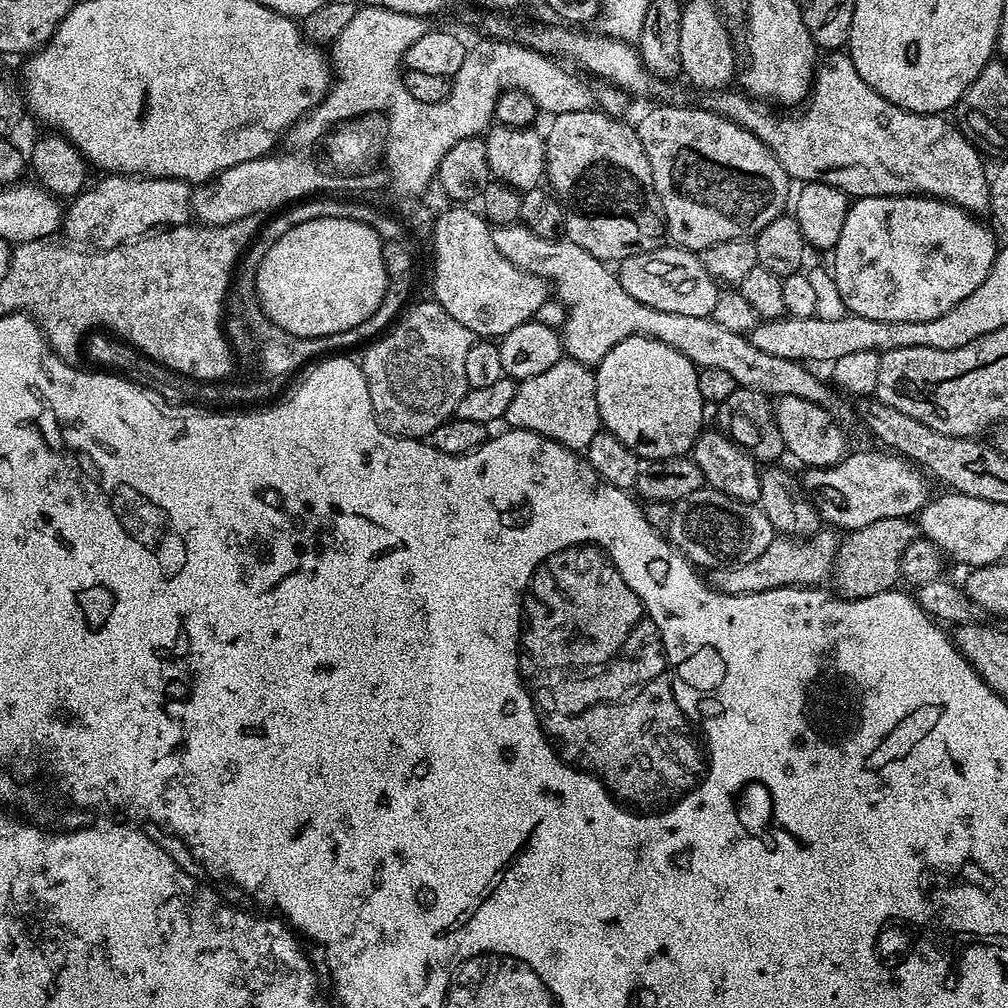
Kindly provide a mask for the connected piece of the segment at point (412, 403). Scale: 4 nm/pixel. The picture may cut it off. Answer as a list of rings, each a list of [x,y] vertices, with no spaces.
[[[427,299],[421,304],[409,303],[391,327],[363,349],[362,367],[366,386],[370,390],[370,406],[380,427],[392,436],[426,438],[431,432],[438,430],[442,422],[455,417],[458,402],[462,402],[469,390],[466,382],[466,353],[478,338],[473,332],[466,330],[462,322],[450,318],[450,314],[446,314],[446,310],[442,310],[435,299]]]

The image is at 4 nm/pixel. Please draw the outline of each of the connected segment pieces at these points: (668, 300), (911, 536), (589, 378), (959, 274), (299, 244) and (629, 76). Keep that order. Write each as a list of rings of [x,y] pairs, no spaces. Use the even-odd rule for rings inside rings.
[[[665,246],[655,248],[642,254],[634,254],[630,258],[619,261],[618,275],[622,290],[630,294],[642,306],[650,306],[654,310],[666,310],[670,314],[697,314],[711,316],[718,302],[721,289],[713,276],[708,275],[706,266],[699,255],[689,252],[687,248]],[[680,276],[697,276],[700,279],[700,308],[692,305],[692,284]]]
[[[907,516],[882,518],[882,522],[870,522],[870,526],[849,531],[841,539],[840,549],[836,551],[831,574],[831,579],[836,580],[835,591],[846,600],[870,598],[874,594],[893,591],[902,576],[900,563],[906,546],[910,546],[917,536],[917,525]]]
[[[562,358],[550,370],[538,374],[534,378],[526,378],[519,381],[516,386],[516,393],[510,402],[510,408],[504,415],[508,428],[521,428],[530,430],[539,436],[550,438],[562,446],[573,450],[587,450],[594,434],[602,430],[600,415],[598,414],[598,398],[596,397],[596,373],[589,365]]]
[[[862,196],[853,199],[848,205],[846,222],[842,226],[842,234],[831,253],[833,256],[832,264],[830,263],[830,271],[838,286],[838,294],[842,294],[845,309],[851,315],[874,318],[882,322],[926,322],[930,318],[938,318],[942,314],[946,314],[946,310],[958,306],[958,302],[962,302],[962,298],[974,294],[974,290],[978,290],[978,286],[982,286],[982,282],[986,282],[986,278],[990,274],[990,266],[994,266],[994,258],[998,251],[997,233],[991,227],[988,229],[980,220],[983,219],[977,218],[965,208],[951,204],[948,200],[936,200],[932,196]]]
[[[314,218],[310,222],[302,222],[296,227],[296,231],[282,234],[282,238],[278,242],[274,242],[274,246],[270,246],[270,250],[266,250],[266,258],[262,258],[256,274],[256,299],[259,300],[264,315],[270,322],[274,322],[274,326],[278,326],[298,338],[322,338],[342,334],[346,330],[354,330],[354,326],[366,322],[366,318],[370,318],[370,314],[374,314],[374,310],[378,310],[378,306],[382,306],[382,298],[387,289],[388,275],[384,265],[384,243],[380,240],[379,231],[362,222],[354,222],[350,218]]]
[[[552,22],[556,24],[524,24],[520,29],[514,33],[515,39],[527,46],[527,48],[534,49],[535,52],[541,52],[544,56],[553,58],[562,58],[565,56],[568,60],[577,60],[582,67],[588,71],[593,72],[596,76],[601,76],[601,81],[615,85],[616,88],[621,88],[622,91],[644,96],[651,90],[654,85],[654,77],[651,72],[644,66],[644,62],[640,57],[639,51],[629,41],[618,40],[614,36],[606,36],[603,34],[595,34],[596,36],[587,36],[587,31],[577,30],[572,26],[565,26],[560,22]]]

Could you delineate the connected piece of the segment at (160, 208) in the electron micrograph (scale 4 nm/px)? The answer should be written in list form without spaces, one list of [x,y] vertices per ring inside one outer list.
[[[108,174],[100,179],[104,180],[85,187],[71,201],[69,210],[67,207],[63,213],[62,232],[69,236],[69,241],[77,245],[103,250],[124,244],[128,240],[136,240],[139,236],[147,236],[149,232],[165,226],[184,226],[189,223],[193,189],[186,180],[119,174]]]

